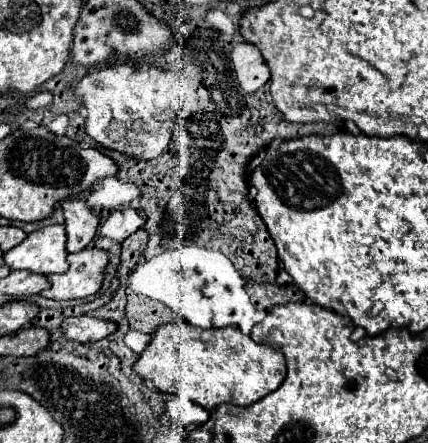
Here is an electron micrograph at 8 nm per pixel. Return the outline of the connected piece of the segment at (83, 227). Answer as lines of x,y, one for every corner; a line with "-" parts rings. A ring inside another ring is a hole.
65,200
63,216
67,228
67,250
69,252
83,250
97,234
99,226
97,214
85,208
85,200

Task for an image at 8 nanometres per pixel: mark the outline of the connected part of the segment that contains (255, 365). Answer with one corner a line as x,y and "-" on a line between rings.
187,322
161,324
151,334
151,342
133,364
133,370
139,378
151,380
159,392
185,396
205,410
213,410
223,402
251,406
275,392
287,374
279,350
253,342
239,328
205,330

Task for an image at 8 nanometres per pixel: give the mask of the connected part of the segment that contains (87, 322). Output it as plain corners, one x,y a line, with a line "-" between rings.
75,316
67,318
61,324
61,332
67,340
85,344
85,342
97,342
105,336
109,336
115,330
115,324
109,320
101,318
91,318
91,316

